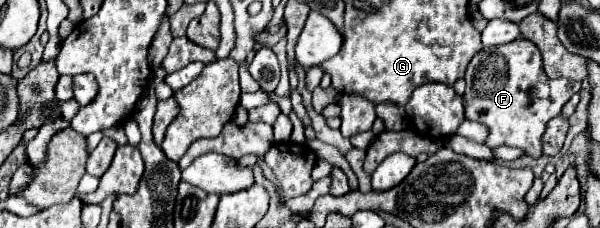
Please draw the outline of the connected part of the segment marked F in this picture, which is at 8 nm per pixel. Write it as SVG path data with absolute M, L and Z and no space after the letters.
M518 38L514 42L482 48L466 70L466 118L478 120L490 128L486 144L494 146L514 146L524 154L538 158L542 154L542 132L546 122L560 114L562 106L570 100L572 94L580 90L580 82L572 82L568 78L548 78L542 66L542 54L526 38Z

